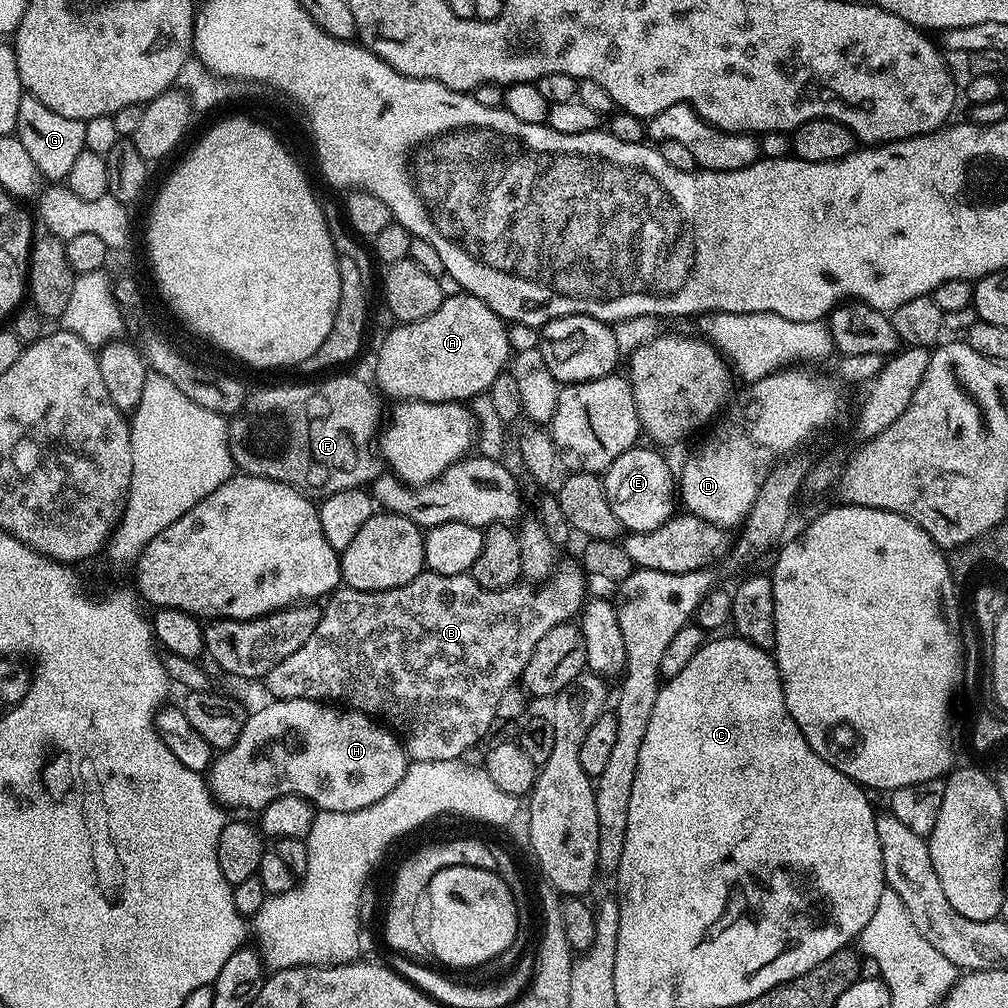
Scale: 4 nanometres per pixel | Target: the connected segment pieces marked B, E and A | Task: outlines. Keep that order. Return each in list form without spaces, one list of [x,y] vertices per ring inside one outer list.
[[[427,570],[420,572],[418,578],[414,578],[414,582],[406,582],[406,586],[398,586],[381,592],[367,592],[341,586],[327,597],[328,605],[323,605],[320,621],[314,634],[310,634],[309,640],[300,649],[294,650],[294,654],[290,654],[290,658],[278,662],[278,666],[274,666],[274,670],[270,670],[267,676],[263,677],[262,684],[268,687],[269,697],[272,700],[318,700],[321,702],[337,702],[336,700],[338,700],[350,703],[347,705],[351,709],[365,712],[366,715],[373,718],[379,718],[385,725],[395,729],[402,737],[404,751],[413,761],[460,760],[491,730],[492,724],[497,723],[495,707],[498,706],[498,700],[509,695],[513,691],[512,683],[515,680],[517,683],[523,677],[524,667],[526,662],[530,662],[530,654],[534,650],[534,646],[538,646],[538,642],[542,642],[542,637],[550,630],[554,630],[554,626],[571,621],[583,609],[586,603],[585,577],[579,571],[576,572],[564,572],[560,577],[557,575],[551,583],[544,586],[549,586],[549,588],[544,588],[541,592],[519,592],[519,587],[516,586],[502,590],[486,590],[480,588],[478,582],[474,582],[474,578],[470,574],[447,576],[446,574],[434,574]]]
[[[637,446],[626,450],[608,467],[608,471],[603,473],[602,479],[606,490],[606,498],[610,502],[610,510],[614,510],[614,514],[618,514],[621,529],[627,530],[629,533],[658,530],[677,511],[675,508],[676,504],[678,508],[678,484],[674,479],[674,472],[672,476],[667,462],[652,448]]]
[[[460,290],[455,293],[445,295],[442,306],[438,306],[438,310],[434,310],[434,314],[426,314],[426,318],[422,318],[418,322],[410,322],[409,324],[397,323],[396,328],[392,328],[384,336],[384,341],[380,344],[380,349],[376,352],[376,380],[375,383],[380,383],[379,391],[385,397],[393,396],[393,401],[403,402],[406,400],[425,400],[431,404],[450,404],[453,402],[472,402],[476,397],[485,395],[489,391],[492,383],[499,376],[504,376],[506,369],[510,364],[510,357],[513,355],[511,342],[508,340],[508,331],[505,321],[501,320],[500,316],[489,306],[485,300],[479,300],[468,295],[467,292]]]

